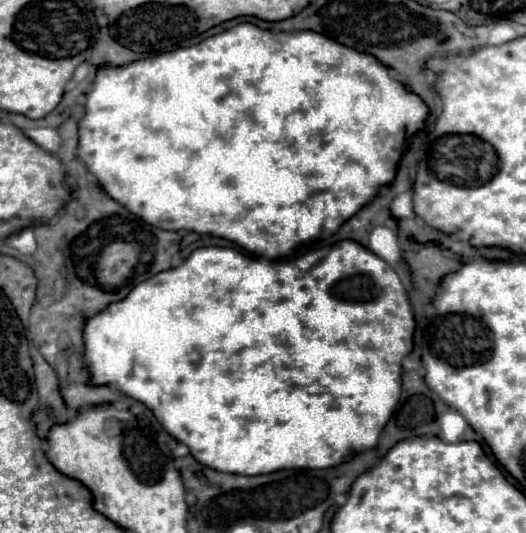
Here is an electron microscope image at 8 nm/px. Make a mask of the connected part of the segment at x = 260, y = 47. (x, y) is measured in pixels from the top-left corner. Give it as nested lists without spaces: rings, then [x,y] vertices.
[[[244,22],[232,30],[206,38],[196,46],[178,48],[150,60],[138,60],[124,68],[98,68],[94,88],[86,94],[86,116],[78,124],[78,158],[98,178],[106,194],[122,202],[122,206],[152,226],[162,230],[190,230],[226,238],[262,258],[266,256],[268,244],[268,248],[278,250],[272,258],[278,258],[288,254],[294,244],[312,244],[314,238],[322,240],[338,232],[338,228],[348,218],[372,202],[380,188],[392,184],[398,172],[398,164],[408,150],[408,136],[412,138],[426,126],[428,112],[430,110],[426,102],[418,94],[410,92],[400,80],[392,78],[388,66],[384,66],[372,54],[338,44],[336,40],[312,30],[270,32]]]

